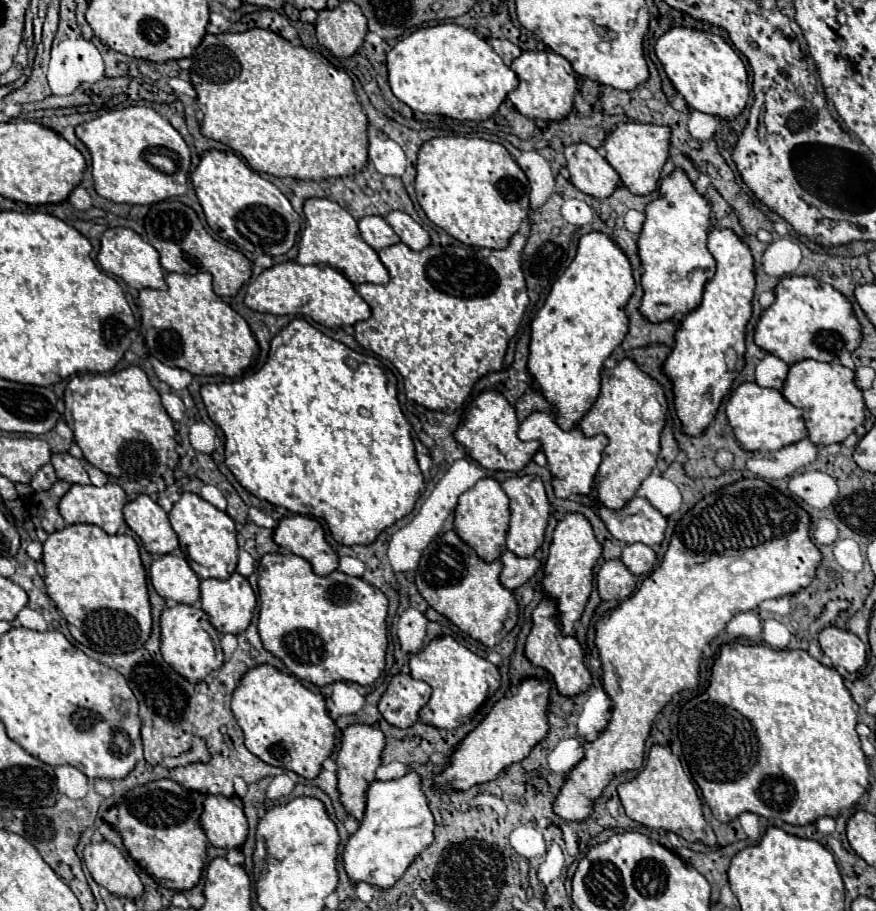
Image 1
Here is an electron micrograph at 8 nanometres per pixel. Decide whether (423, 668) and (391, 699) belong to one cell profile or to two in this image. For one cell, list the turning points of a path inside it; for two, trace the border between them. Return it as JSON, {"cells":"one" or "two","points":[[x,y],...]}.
{"cells":"two","points":[[410,673],[412,675],[412,678],[425,682],[432,689],[432,693],[430,699],[428,700],[428,703],[419,711],[419,721]]}

